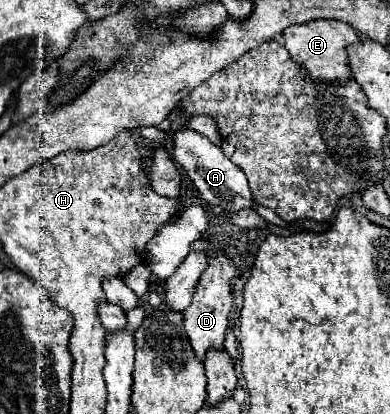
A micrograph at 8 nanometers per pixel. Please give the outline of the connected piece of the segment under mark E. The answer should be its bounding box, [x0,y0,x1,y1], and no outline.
[283,19,361,81]

